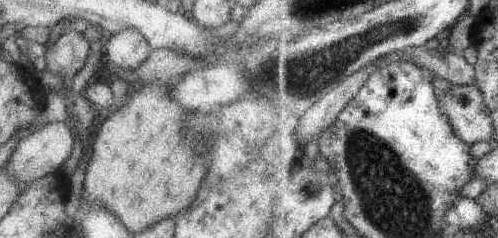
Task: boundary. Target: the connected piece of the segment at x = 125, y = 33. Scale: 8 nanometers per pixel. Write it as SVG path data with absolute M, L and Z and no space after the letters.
M128 28L109 35L101 43L105 61L118 68L137 68L149 56L151 45L137 29Z

